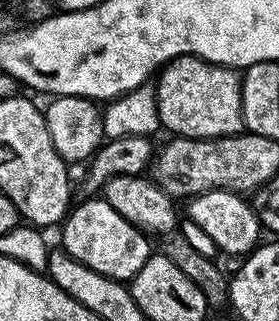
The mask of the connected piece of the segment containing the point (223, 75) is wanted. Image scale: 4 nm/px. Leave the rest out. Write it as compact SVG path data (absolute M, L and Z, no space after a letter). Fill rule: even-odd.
M176 57L160 70L155 88L160 128L165 131L170 129L173 137L230 137L245 129L238 70L227 65L213 65L201 57Z

